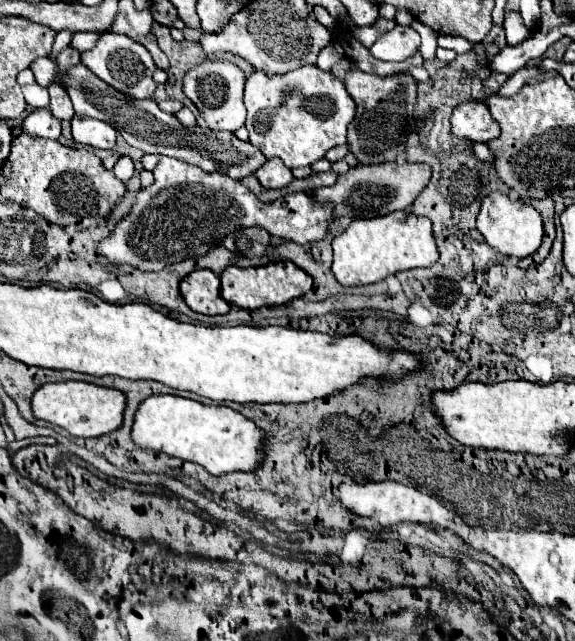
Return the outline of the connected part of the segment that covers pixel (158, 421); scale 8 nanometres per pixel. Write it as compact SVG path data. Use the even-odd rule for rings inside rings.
M176 394L146 398L132 426L132 440L156 452L204 466L210 474L252 472L264 462L264 430L228 406L206 406Z

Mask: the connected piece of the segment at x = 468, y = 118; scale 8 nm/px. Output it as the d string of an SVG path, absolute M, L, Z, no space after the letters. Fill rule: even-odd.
M464 102L454 110L454 136L488 142L500 136L500 126L484 102Z

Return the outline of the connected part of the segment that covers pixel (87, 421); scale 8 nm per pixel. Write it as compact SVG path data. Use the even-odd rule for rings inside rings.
M82 380L44 384L32 398L32 410L36 418L62 426L72 436L82 438L98 438L102 434L110 434L112 430L120 428L124 408L126 408L126 396L120 390L96 386Z

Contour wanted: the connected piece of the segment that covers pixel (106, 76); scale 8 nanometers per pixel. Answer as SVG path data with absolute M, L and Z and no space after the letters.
M110 32L102 34L102 38L98 40L94 50L82 52L82 64L88 66L106 84L110 84L112 88L116 88L122 94L128 94L132 98L150 98L156 90L156 82L152 80L152 72L156 70L156 66L152 62L150 52L128 36L110 34Z

